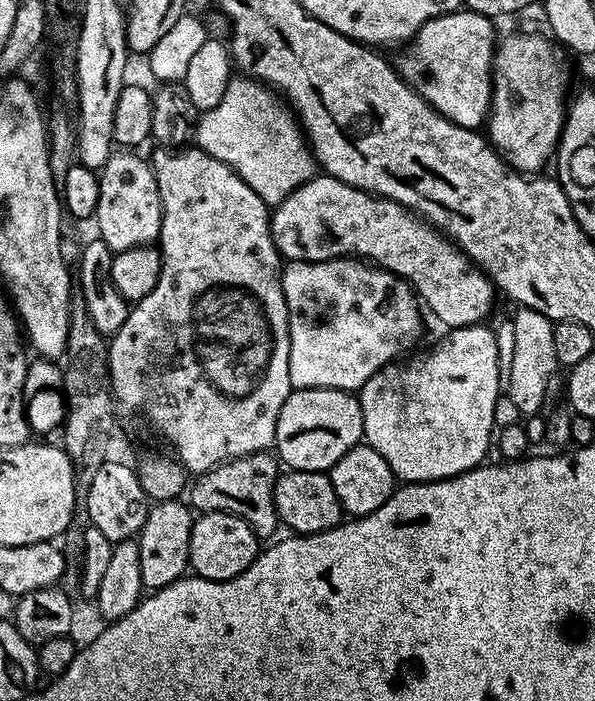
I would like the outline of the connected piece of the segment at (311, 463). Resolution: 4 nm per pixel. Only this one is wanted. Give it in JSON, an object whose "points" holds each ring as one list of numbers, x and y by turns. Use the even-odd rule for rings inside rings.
{"points":[[297,388,288,395,278,414,274,448,289,469,327,472,346,450,361,443,363,434,362,410,353,393,333,388]]}

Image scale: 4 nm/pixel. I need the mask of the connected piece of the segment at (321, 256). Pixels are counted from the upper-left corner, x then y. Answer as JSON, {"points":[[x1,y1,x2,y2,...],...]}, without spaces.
{"points":[[317,174,307,180,298,190,291,192,281,204,271,209,272,237,285,261,338,260,344,257,359,258,394,272,412,285,413,292,441,320,445,329,465,328,471,324,487,321,492,312,494,285,485,272,481,272,463,250,456,247,446,236,440,235,427,220,409,212,398,202,385,196,373,196,346,182,327,174]]}

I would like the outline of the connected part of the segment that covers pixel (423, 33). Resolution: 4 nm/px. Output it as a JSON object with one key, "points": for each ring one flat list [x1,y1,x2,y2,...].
{"points":[[467,10,447,12,438,18,430,18,416,31,403,49,405,52,394,60,396,71,423,96,429,106,463,128,479,129,487,121,488,109,492,106,492,54,498,43,498,31,492,24,495,23,489,17]]}

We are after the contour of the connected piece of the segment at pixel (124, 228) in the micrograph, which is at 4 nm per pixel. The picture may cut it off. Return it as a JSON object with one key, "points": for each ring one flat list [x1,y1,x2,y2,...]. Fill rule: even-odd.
{"points":[[116,150,106,162,104,168,99,169,100,189,98,190,98,206,94,223,98,231,99,239,106,242,106,246,114,254,125,252,131,248,142,248,159,241,160,223,162,222,162,206,158,194,158,182,152,172,152,165,132,150]]}

